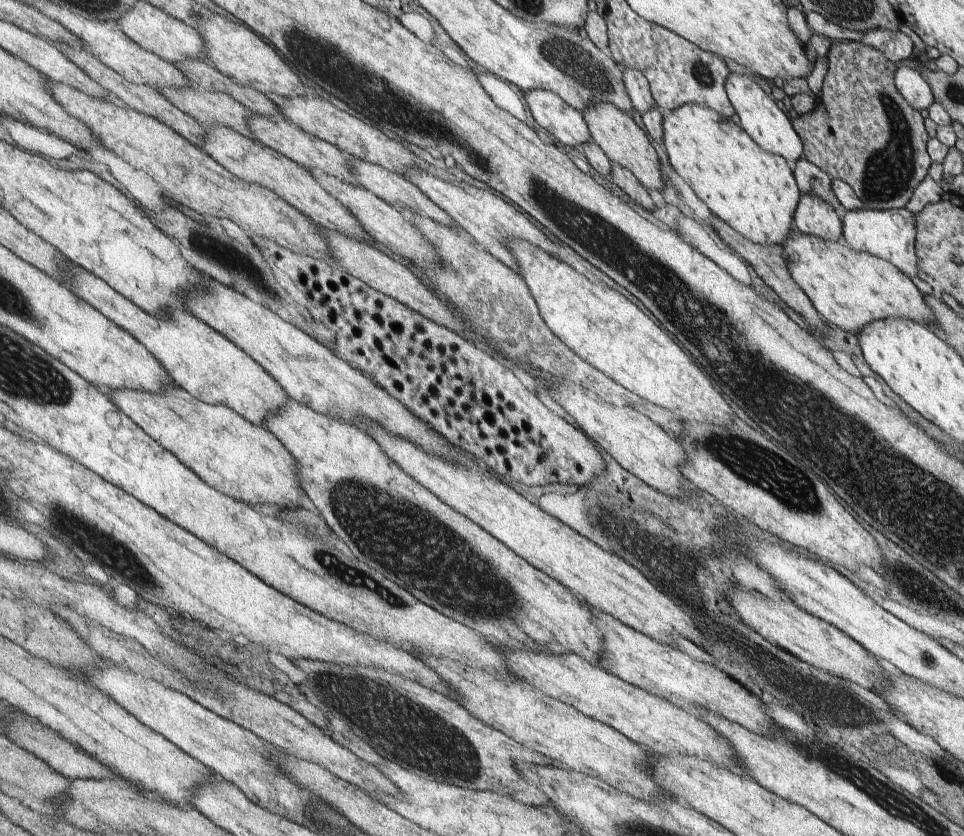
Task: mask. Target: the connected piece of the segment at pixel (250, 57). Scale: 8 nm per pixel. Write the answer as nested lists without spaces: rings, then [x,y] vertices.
[[[205,12],[196,14],[196,25],[207,48],[206,61],[219,73],[228,76],[234,83],[251,87],[257,92],[279,98],[280,96],[304,96],[312,91],[302,84],[298,74],[280,58],[282,54],[266,44],[250,28],[240,26],[219,14]]]

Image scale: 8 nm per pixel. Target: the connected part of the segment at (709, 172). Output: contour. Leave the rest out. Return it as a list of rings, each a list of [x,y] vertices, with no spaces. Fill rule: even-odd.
[[[684,104],[663,118],[663,145],[668,152],[670,164],[696,196],[706,203],[712,213],[741,236],[764,246],[786,244],[795,226],[795,212],[801,200],[798,182],[782,156],[764,151],[746,132],[715,109],[700,104]]]

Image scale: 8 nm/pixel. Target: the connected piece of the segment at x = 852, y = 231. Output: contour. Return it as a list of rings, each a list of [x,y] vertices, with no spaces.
[[[862,208],[846,212],[842,224],[842,240],[858,252],[868,252],[886,260],[908,277],[917,276],[918,260],[915,254],[916,218],[914,212],[900,209],[873,210]]]

